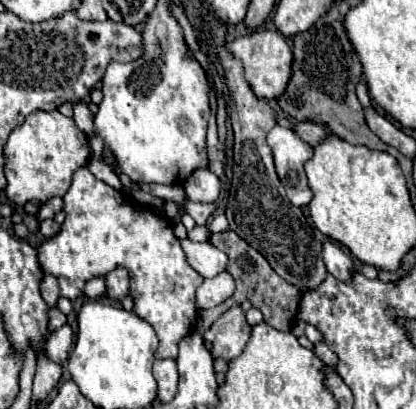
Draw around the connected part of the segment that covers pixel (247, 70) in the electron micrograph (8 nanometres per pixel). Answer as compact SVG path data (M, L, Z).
M262 29L252 35L228 41L226 49L230 51L230 55L240 59L240 63L244 67L244 79L248 81L254 95L268 101L268 99L276 99L284 93L288 79L290 79L290 73L292 73L292 51L280 31Z

